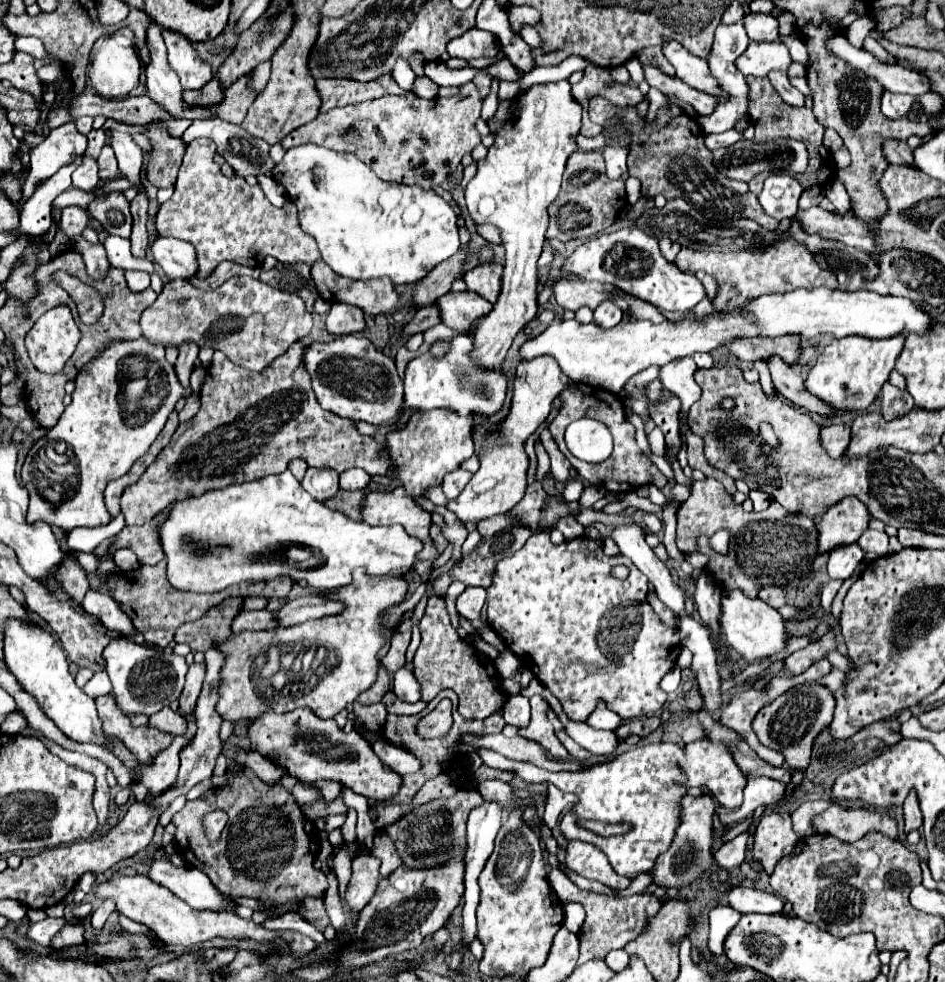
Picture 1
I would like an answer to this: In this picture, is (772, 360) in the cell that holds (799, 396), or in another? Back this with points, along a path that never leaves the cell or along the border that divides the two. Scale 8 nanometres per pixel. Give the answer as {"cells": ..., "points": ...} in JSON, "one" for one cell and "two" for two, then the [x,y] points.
{"cells":"one","points":[[793,388]]}

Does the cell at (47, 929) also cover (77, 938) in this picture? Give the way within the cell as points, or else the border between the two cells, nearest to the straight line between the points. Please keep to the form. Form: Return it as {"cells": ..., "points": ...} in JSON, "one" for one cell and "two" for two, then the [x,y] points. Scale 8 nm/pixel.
{"cells":"two","points":[[50,945],[51,941],[59,934],[59,931],[62,931],[62,928],[66,926],[66,924],[68,924],[68,922],[70,921]]}

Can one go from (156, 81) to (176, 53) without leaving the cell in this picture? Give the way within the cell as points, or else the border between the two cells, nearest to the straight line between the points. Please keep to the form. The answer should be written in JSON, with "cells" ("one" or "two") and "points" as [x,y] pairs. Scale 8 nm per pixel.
{"cells":"two","points":[[162,29],[163,39],[167,48],[167,61],[169,67],[176,73],[176,76],[179,76],[181,87],[183,87],[184,90]]}

